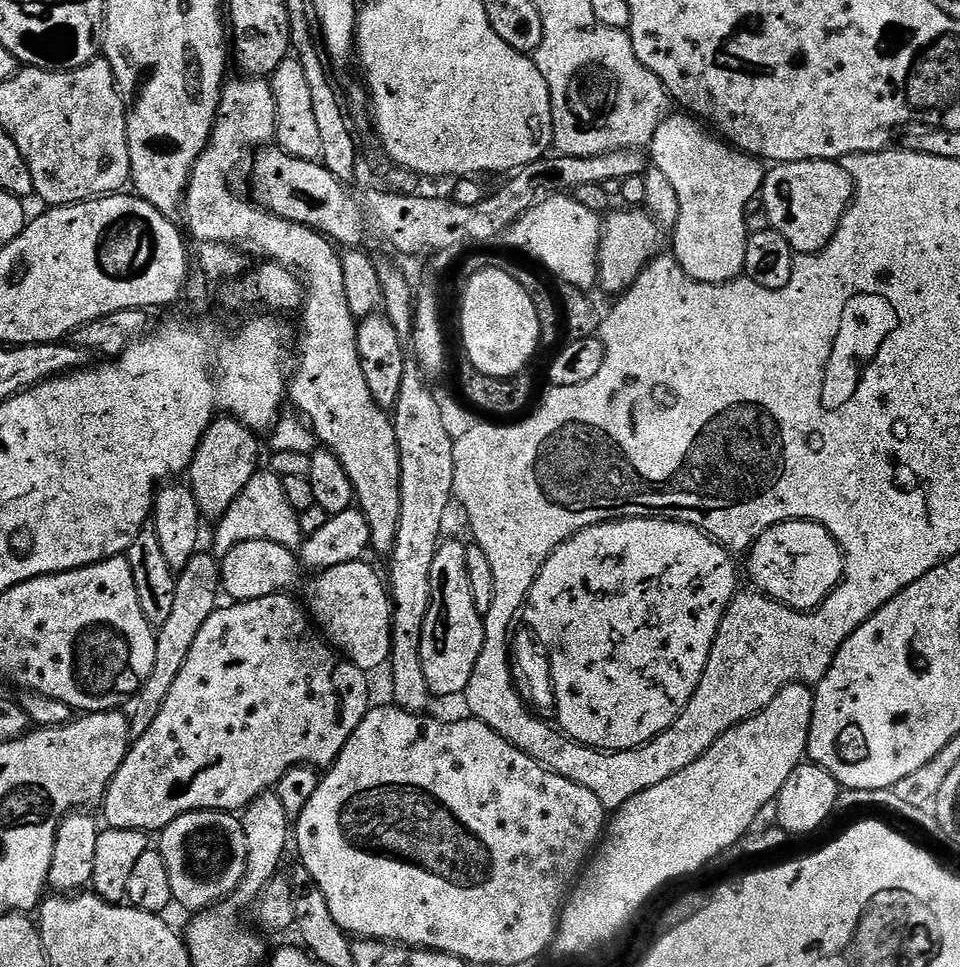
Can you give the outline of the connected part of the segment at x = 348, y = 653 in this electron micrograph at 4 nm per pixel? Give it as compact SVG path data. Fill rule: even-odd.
M363 559L351 560L317 571L308 584L306 608L315 627L337 653L364 673L372 674L375 668L387 665L392 649L392 601L385 577L364 563Z

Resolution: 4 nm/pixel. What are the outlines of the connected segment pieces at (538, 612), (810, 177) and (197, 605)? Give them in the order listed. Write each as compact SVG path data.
M609 520L607 524L584 528L578 535L572 536L565 544L559 544L553 550L528 592L528 599L522 609L522 620L528 623L525 625L548 651L556 691L554 716L555 719L560 719L559 727L564 735L578 744L586 745L587 748L602 752L625 752L649 744L682 715L698 682L704 676L706 662L710 658L712 643L718 634L724 611L738 591L736 564L720 544L723 543L717 542L693 524L683 524L677 520Z
M803 160L776 164L765 175L762 212L775 232L790 242L797 254L821 252L834 238L852 202L852 176L834 160Z
M197 551L196 555L190 558L190 562L186 562L186 566L179 569L176 577L174 607L170 613L170 618L166 618L166 622L162 622L162 626L156 632L154 670L150 670L150 678L146 678L144 685L130 701L132 712L130 711L128 716L128 734L133 741L142 738L142 734L146 734L146 730L150 730L154 718L158 718L158 710L162 710L162 702L166 702L166 694L170 694L170 686L174 686L174 678L178 678L178 670L182 670L183 664L186 663L186 654L190 654L190 646L194 646L194 638L198 638L198 630L202 630L206 618L210 618L210 614L216 611L218 607L216 599L221 599L220 560L211 551L208 551L209 553L204 551Z

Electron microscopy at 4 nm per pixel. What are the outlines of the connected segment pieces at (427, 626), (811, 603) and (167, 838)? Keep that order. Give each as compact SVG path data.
M445 539L434 554L434 566L430 566L430 598L430 610L422 630L422 671L426 673L426 686L433 697L459 697L468 689L484 641L484 617L474 610L470 574L466 574L465 541Z
M787 520L763 529L748 556L748 572L760 580L759 591L795 612L812 612L844 579L838 542L813 520Z
M184 812L178 818L174 818L174 822L170 822L159 833L158 839L158 851L162 854L162 862L166 862L166 871L170 874L170 890L172 891L173 901L177 905L181 904L184 908L196 908L192 910L207 910L231 897L239 888L242 878L244 877L244 871L246 871L246 862L248 861L248 855L246 854L246 830L244 829L243 819L239 815L230 812Z

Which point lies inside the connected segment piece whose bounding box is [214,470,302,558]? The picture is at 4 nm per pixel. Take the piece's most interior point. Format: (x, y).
(260, 512)

